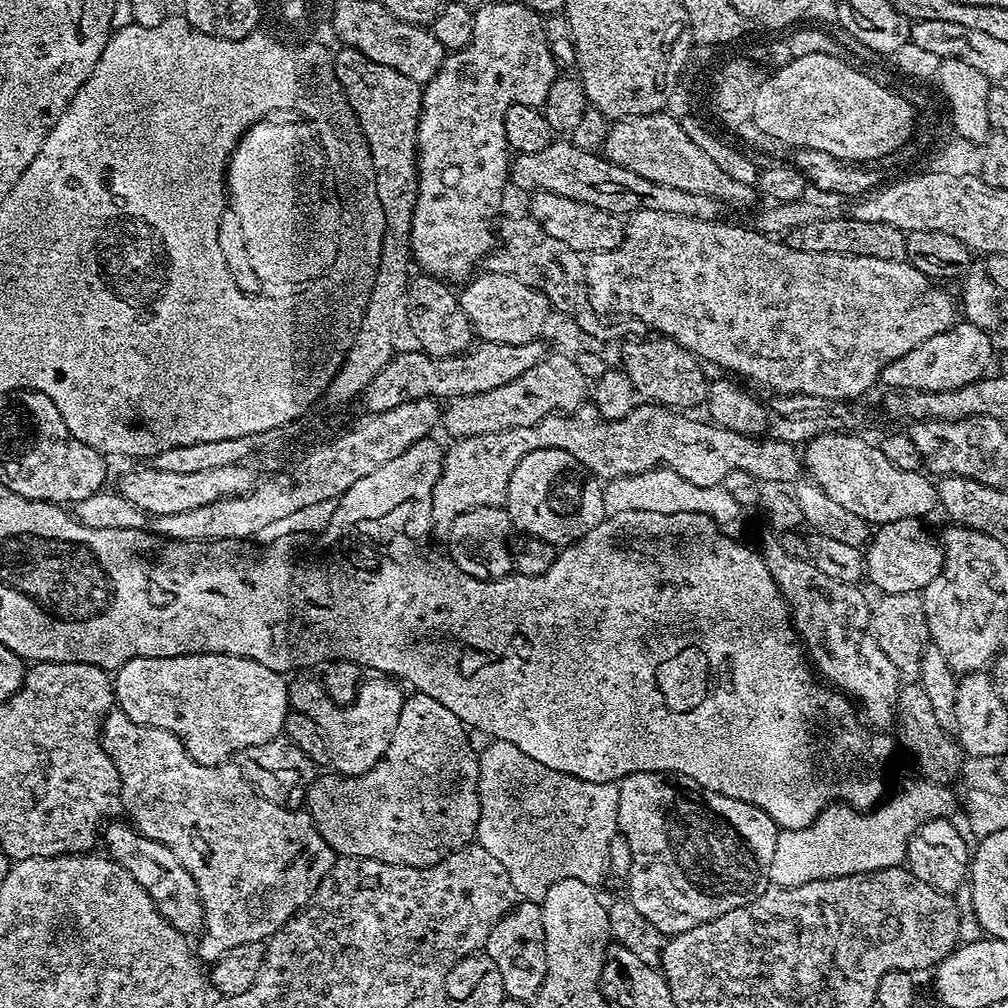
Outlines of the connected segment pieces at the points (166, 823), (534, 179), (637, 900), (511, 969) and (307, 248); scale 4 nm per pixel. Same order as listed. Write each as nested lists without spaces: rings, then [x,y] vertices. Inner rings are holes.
[[[109,710],[106,714],[104,724],[100,728],[100,745],[110,758],[110,762],[114,764],[114,770],[118,770],[120,800],[124,804],[127,819],[131,821],[136,831],[141,832],[143,836],[162,842],[162,846],[170,849],[174,853],[174,858],[178,858],[178,862],[182,862],[182,866],[186,866],[190,878],[194,880],[197,894],[200,895],[200,905],[204,911],[204,927],[198,936],[198,939],[200,939],[198,956],[201,961],[211,962],[222,958],[226,954],[226,950],[231,950],[234,946],[267,941],[268,937],[273,936],[291,916],[295,916],[297,912],[302,911],[312,901],[312,895],[316,893],[322,878],[326,878],[326,874],[330,870],[334,853],[332,847],[324,841],[322,834],[314,826],[312,817],[308,815],[307,811],[297,810],[295,807],[275,804],[274,802],[266,802],[266,798],[262,798],[258,794],[254,794],[254,790],[250,790],[246,778],[242,778],[236,763],[202,766],[198,762],[194,762],[190,758],[190,754],[186,754],[182,742],[174,734],[170,734],[170,730],[158,730],[154,726],[142,726],[129,718],[125,712],[119,710]]]
[[[556,138],[546,150],[534,150],[534,154],[519,154],[511,161],[510,180],[525,194],[553,192],[562,198],[574,198],[574,202],[590,202],[598,210],[631,214],[638,210],[658,210],[662,214],[678,214],[682,218],[715,220],[721,214],[721,201],[710,194],[690,194],[675,186],[662,186],[662,182],[650,182],[634,170],[626,170],[610,162],[603,154],[587,148],[579,148],[571,139]]]
[[[635,772],[624,777],[619,781],[618,818],[616,819],[617,829],[626,838],[626,843],[630,845],[630,858],[632,859],[626,877],[627,899],[632,900],[634,907],[638,909],[638,914],[642,914],[642,918],[648,919],[654,926],[658,926],[658,930],[664,933],[665,937],[677,936],[686,930],[694,930],[694,926],[702,926],[714,918],[722,918],[722,914],[730,914],[730,910],[738,910],[738,906],[746,906],[750,902],[754,902],[754,898],[758,898],[770,886],[768,879],[770,861],[774,859],[774,846],[780,837],[774,818],[770,818],[770,814],[766,814],[766,810],[762,810],[750,802],[735,800],[726,794],[707,792],[706,789],[699,786],[685,786],[683,783],[680,785],[675,782],[680,783],[662,772]]]
[[[520,900],[516,907],[497,922],[494,930],[490,930],[486,955],[494,958],[495,964],[498,965],[505,996],[525,1002],[535,1000],[540,995],[540,987],[548,969],[546,930],[541,905],[535,900]]]
[[[264,118],[252,125],[236,144],[231,154],[226,169],[226,200],[230,205],[230,212],[236,215],[236,224],[240,227],[240,240],[244,243],[244,256],[248,259],[248,268],[264,284],[300,284],[299,286],[311,285],[313,280],[320,279],[336,259],[338,251],[338,235],[336,236],[336,212],[324,193],[324,172],[326,173],[326,161],[320,145],[309,125],[279,124],[276,118]]]

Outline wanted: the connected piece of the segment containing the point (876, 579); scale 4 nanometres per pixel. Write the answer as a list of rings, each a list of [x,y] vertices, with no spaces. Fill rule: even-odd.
[[[902,518],[898,522],[881,524],[875,529],[870,543],[864,552],[864,566],[867,579],[883,595],[923,593],[924,587],[944,568],[944,550],[939,539],[936,540],[923,528],[919,519]]]

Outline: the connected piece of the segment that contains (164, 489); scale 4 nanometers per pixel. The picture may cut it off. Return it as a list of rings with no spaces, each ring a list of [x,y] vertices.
[[[247,465],[221,466],[218,470],[202,470],[199,474],[173,474],[151,466],[128,472],[120,480],[119,496],[130,506],[142,510],[150,518],[162,514],[183,514],[185,510],[195,510],[198,506],[210,506],[222,498],[241,496],[252,491],[258,477],[246,468]]]

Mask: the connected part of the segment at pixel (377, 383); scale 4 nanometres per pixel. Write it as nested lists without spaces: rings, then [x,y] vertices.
[[[543,339],[522,342],[521,344],[489,344],[481,343],[458,356],[442,356],[433,358],[422,351],[397,351],[391,362],[370,382],[370,386],[362,393],[362,401],[369,413],[382,410],[394,410],[394,406],[402,406],[402,402],[411,400],[427,400],[435,398],[444,402],[457,396],[473,396],[490,390],[498,390],[498,386],[506,386],[506,382],[514,382],[514,378],[522,378],[526,370],[538,366],[542,358],[550,355],[550,348],[544,345]]]

